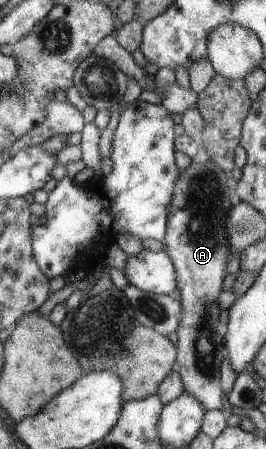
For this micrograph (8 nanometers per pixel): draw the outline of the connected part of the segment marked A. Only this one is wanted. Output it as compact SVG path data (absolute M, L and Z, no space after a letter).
M191 161L175 183L167 232L161 241L174 264L181 293L181 319L174 331L177 336L174 369L180 375L183 392L193 394L202 403L204 411L219 410L225 420L234 409L226 396L221 395L221 363L226 356L222 346L225 325L217 325L220 311L217 311L215 297L221 291L225 261L229 259L224 225L231 203L235 203L235 199L229 197L225 172L215 165Z

